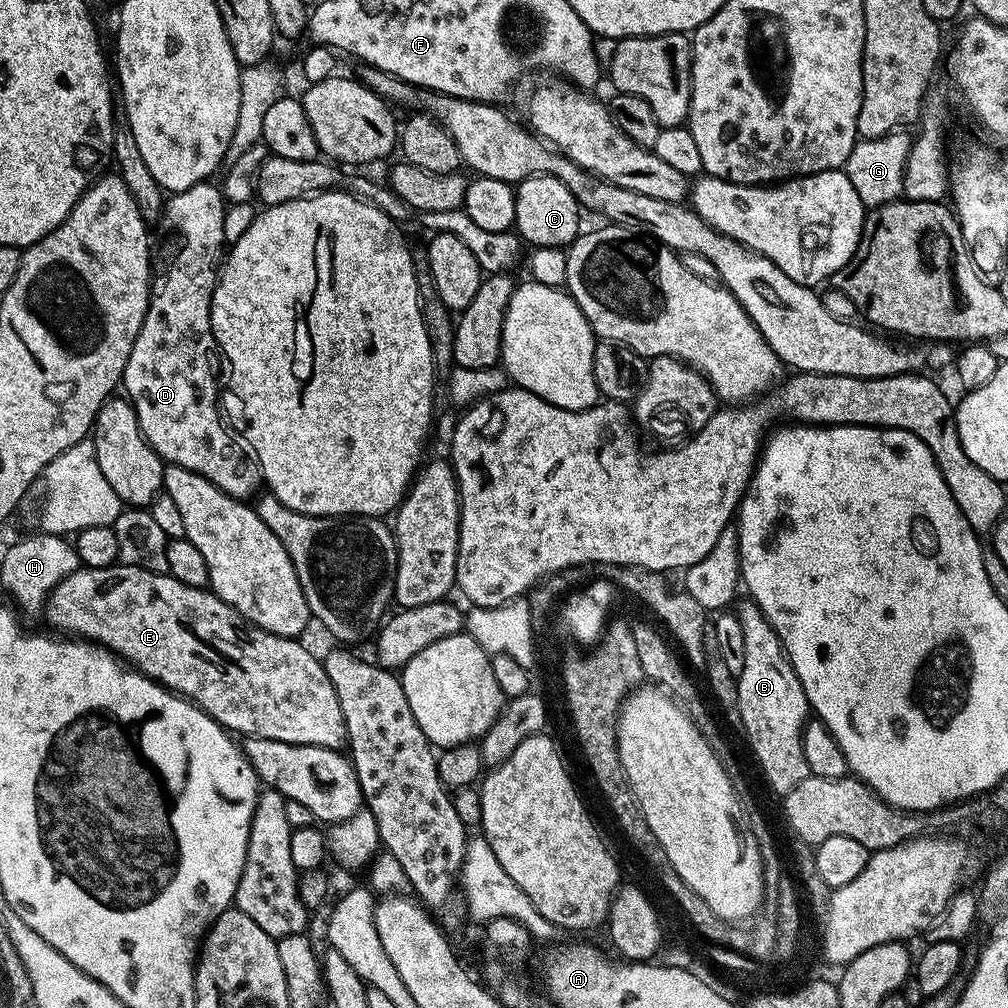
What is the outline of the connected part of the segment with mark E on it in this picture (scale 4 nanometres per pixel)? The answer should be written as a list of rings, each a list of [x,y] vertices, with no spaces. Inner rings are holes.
[[[115,563],[109,568],[85,568],[80,567],[74,574],[70,574],[48,596],[48,605],[42,613],[43,619],[48,619],[48,624],[57,633],[63,634],[68,638],[79,638],[94,644],[99,644],[102,648],[107,648],[113,656],[119,658],[125,665],[131,666],[135,671],[144,673],[150,679],[155,680],[157,684],[175,692],[178,696],[202,709],[208,717],[214,722],[218,722],[229,733],[237,734],[241,732],[241,737],[247,738],[257,736],[258,738],[270,738],[278,742],[290,742],[291,744],[309,744],[310,746],[322,746],[323,748],[339,749],[345,743],[346,733],[344,730],[344,715],[342,706],[336,697],[334,686],[326,674],[323,663],[312,652],[307,652],[300,645],[301,641],[287,636],[275,636],[266,630],[256,627],[255,624],[249,624],[244,617],[230,607],[226,602],[222,602],[208,588],[195,588],[186,586],[178,582],[172,576],[163,572],[151,572],[142,570],[138,566],[129,564]]]

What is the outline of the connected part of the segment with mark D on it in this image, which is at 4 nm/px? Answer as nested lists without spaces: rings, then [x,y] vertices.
[[[212,182],[195,184],[167,197],[163,205],[162,224],[169,228],[168,248],[172,251],[172,257],[168,260],[168,269],[164,272],[160,289],[151,293],[142,330],[138,330],[134,350],[130,350],[130,358],[126,362],[122,388],[128,391],[125,392],[127,399],[132,401],[146,442],[159,454],[161,460],[186,470],[194,470],[194,474],[202,474],[202,478],[214,482],[218,490],[230,494],[236,500],[248,502],[262,488],[260,464],[226,427],[218,403],[218,388],[216,392],[218,349],[212,333],[212,295],[226,256],[222,234],[225,207],[223,191],[217,185],[215,188]]]

